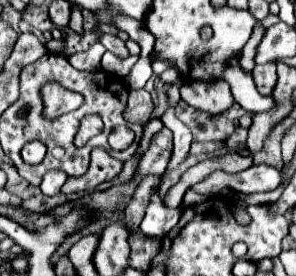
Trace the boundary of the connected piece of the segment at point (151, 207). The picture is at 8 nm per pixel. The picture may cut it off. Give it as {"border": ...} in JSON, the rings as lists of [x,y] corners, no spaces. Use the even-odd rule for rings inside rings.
{"border":[[[158,187],[152,189],[150,195],[150,203],[146,207],[144,219],[140,223],[140,231],[144,235],[152,235],[152,237],[164,237],[180,219],[180,213],[174,209],[166,209]]]}

